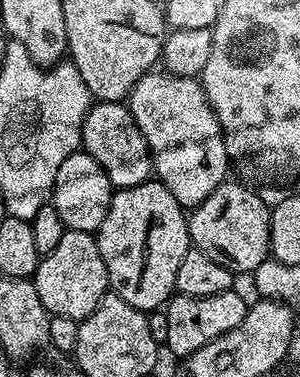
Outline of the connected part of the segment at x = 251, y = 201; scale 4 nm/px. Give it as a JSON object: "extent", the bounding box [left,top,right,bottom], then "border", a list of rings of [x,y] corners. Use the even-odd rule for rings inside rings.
{"extent":[187,179,271,273],"border":[[[228,179],[220,183],[213,195],[190,210],[187,230],[194,248],[201,250],[209,259],[221,263],[232,273],[253,273],[271,252],[269,227],[271,226],[271,205],[263,202],[259,193],[246,189],[239,181]]]}

